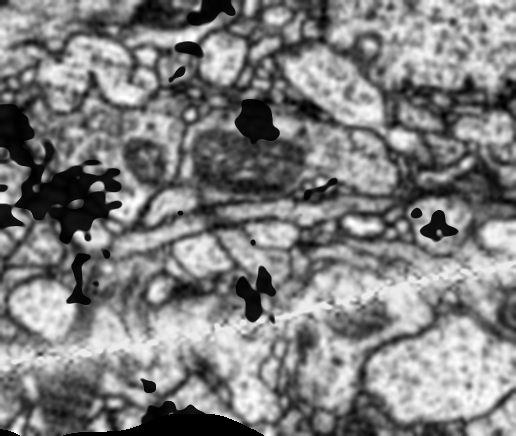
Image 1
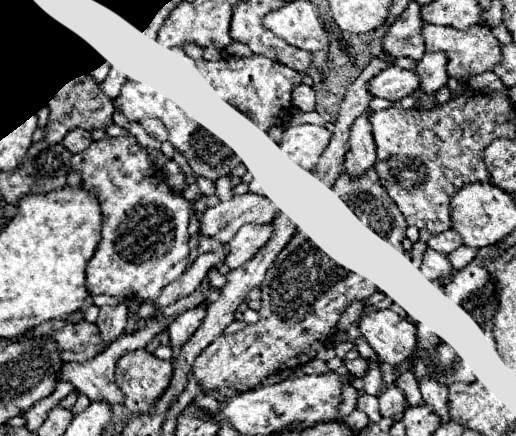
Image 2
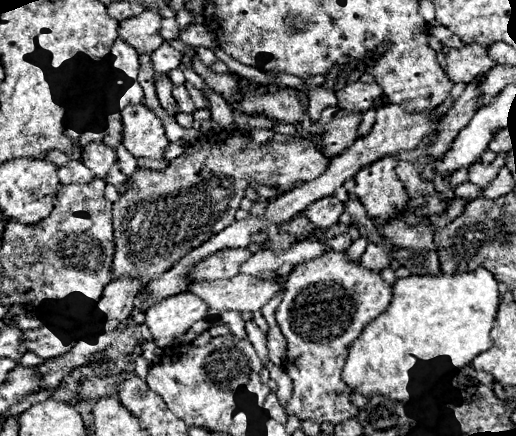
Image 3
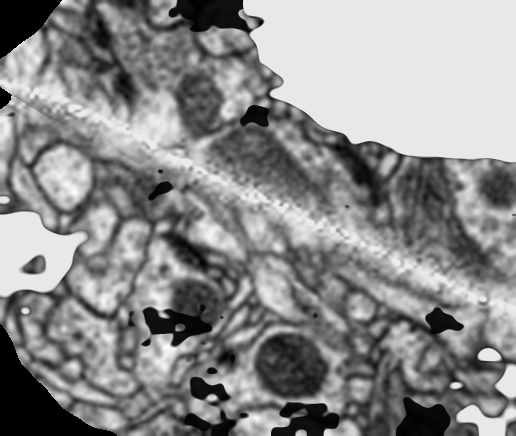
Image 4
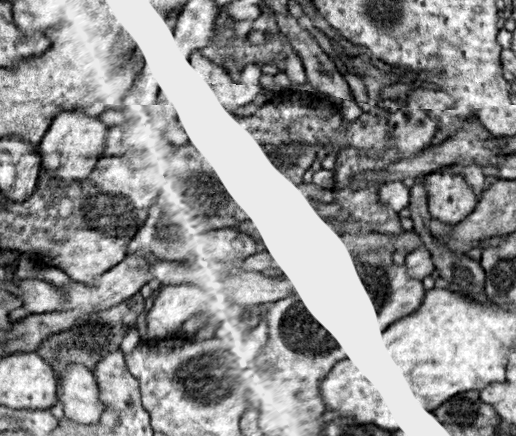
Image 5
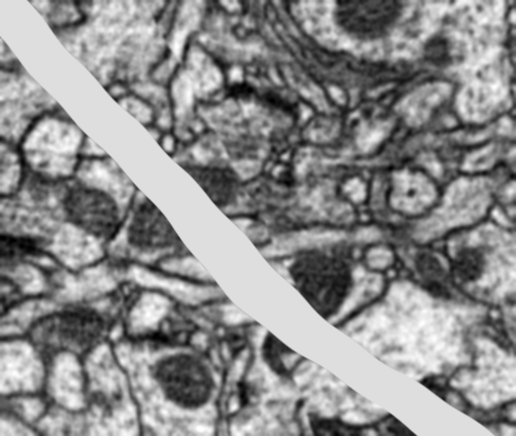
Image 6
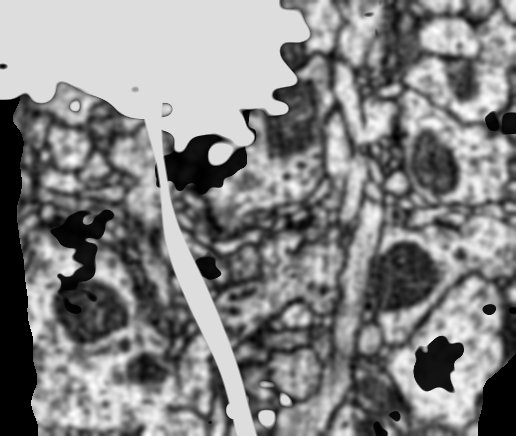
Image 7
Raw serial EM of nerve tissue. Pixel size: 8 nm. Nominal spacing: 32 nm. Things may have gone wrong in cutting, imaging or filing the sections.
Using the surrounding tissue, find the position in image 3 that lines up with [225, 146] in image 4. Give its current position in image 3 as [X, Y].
[131, 246]

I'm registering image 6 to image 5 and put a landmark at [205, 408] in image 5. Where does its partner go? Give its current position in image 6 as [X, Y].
[187, 408]

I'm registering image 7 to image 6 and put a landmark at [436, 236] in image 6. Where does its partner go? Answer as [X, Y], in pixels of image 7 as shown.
[340, 396]

